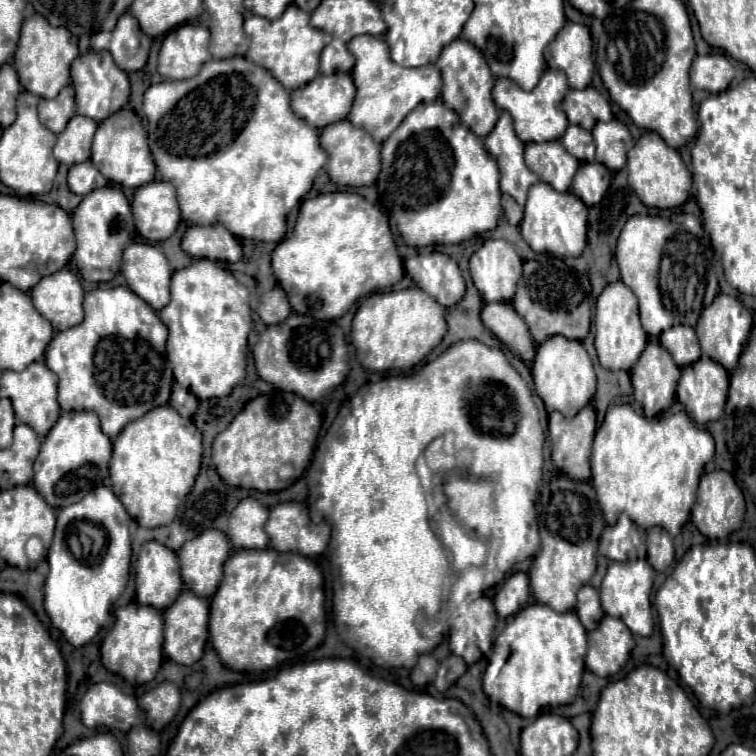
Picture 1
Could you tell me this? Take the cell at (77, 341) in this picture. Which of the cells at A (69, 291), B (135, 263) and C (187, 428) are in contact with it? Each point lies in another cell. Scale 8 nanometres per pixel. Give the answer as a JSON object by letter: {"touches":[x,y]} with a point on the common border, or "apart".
{"A":{"touches":[80,322]},"B":{"touches":[142,299]},"C":{"touches":[138,418]}}

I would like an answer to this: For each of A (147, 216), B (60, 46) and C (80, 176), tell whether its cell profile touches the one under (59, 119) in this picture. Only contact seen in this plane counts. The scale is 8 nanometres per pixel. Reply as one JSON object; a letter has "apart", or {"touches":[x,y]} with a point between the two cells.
{"A":"apart","B":{"touches":[55,95]},"C":"apart"}

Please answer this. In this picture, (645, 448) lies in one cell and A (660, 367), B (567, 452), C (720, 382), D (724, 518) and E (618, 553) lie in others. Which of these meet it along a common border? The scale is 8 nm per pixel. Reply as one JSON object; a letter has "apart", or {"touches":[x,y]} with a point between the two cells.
{"A":{"touches":[653,417]},"B":{"touches":[590,454]},"C":{"touches":[692,420]},"D":{"touches":[696,496]},"E":{"touches":[618,516]}}

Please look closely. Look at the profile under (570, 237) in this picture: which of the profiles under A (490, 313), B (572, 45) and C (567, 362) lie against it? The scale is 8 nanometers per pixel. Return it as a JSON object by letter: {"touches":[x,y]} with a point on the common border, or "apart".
{"A":"apart","B":"apart","C":"apart"}

